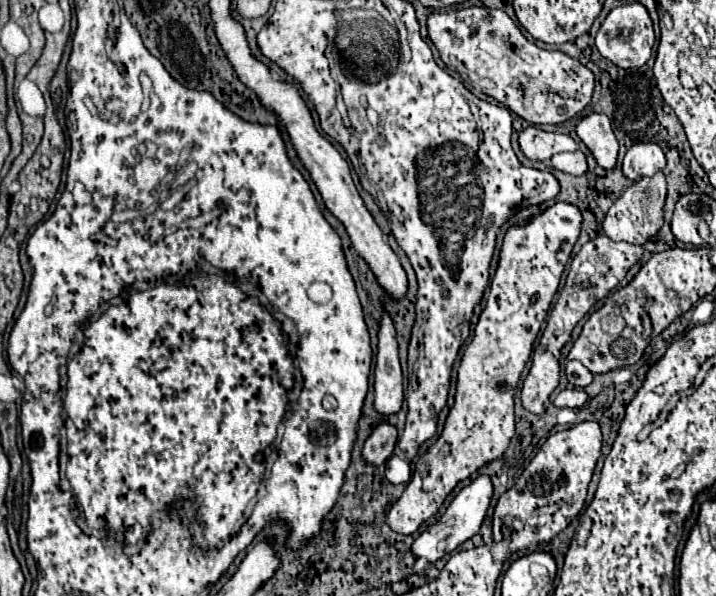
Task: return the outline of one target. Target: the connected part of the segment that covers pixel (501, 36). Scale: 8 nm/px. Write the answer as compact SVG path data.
M458 8L450 12L436 12L428 16L428 36L440 52L442 62L446 68L458 72L463 78L468 76L474 88L484 92L486 96L494 98L496 102L510 108L514 114L524 118L530 124L560 124L564 120L574 118L580 114L594 90L594 74L582 66L578 60L570 58L568 54L558 50L542 50L536 44L528 42L520 28L512 22L512 18L504 10L492 8Z

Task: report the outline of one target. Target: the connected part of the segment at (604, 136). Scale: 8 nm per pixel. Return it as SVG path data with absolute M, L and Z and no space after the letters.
M592 112L584 116L576 124L576 134L588 146L588 150L602 168L614 168L618 158L618 140L610 128L610 120L606 114Z

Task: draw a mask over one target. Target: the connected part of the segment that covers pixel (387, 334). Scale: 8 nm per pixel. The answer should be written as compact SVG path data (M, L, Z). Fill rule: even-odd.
M382 310L378 328L378 352L374 366L374 406L380 414L394 414L402 406L402 370L398 362L398 342L388 310Z

